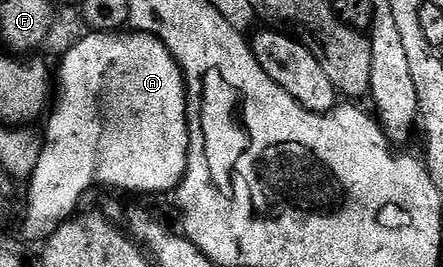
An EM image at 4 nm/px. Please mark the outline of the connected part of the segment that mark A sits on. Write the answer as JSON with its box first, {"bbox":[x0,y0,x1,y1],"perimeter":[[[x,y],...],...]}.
{"bbox":[27,31,191,243],"perimeter":[[[116,31],[113,33],[88,32],[88,37],[83,37],[63,57],[63,62],[57,69],[57,104],[50,114],[51,122],[47,125],[47,141],[42,142],[39,151],[39,162],[32,171],[29,184],[31,190],[27,193],[27,201],[31,206],[27,209],[27,233],[28,238],[36,237],[39,243],[46,242],[47,238],[55,234],[66,221],[76,216],[75,208],[79,200],[90,191],[94,185],[108,185],[111,189],[124,189],[127,193],[167,193],[178,190],[184,177],[189,172],[187,164],[191,161],[191,129],[187,126],[187,87],[183,69],[175,56],[167,49],[165,42],[154,37],[152,33],[141,33],[138,31]]]}

